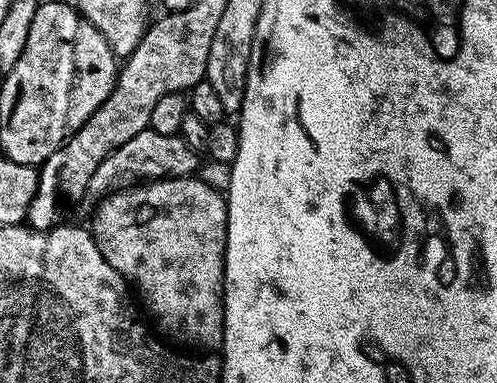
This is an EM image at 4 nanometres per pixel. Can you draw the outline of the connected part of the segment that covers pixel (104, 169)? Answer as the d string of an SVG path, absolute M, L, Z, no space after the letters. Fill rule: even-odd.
M150 129L137 133L137 137L129 137L125 145L118 147L109 157L105 157L97 165L97 173L87 186L87 195L103 197L112 189L134 184L136 181L154 181L156 179L185 179L198 172L201 166L200 156L185 145L183 136L166 135Z

